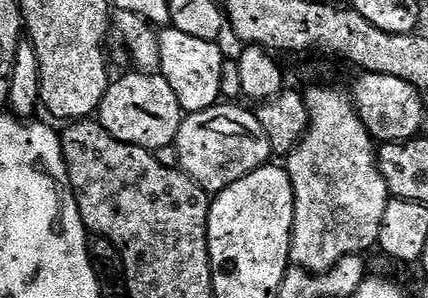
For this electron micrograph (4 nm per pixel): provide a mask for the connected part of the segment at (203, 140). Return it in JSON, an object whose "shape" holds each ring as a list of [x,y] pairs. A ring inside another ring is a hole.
{"shape":[[[220,102],[213,108],[206,108],[204,112],[190,113],[184,119],[183,123],[179,125],[179,134],[175,138],[173,145],[173,152],[179,155],[178,163],[181,165],[182,171],[186,172],[193,180],[200,182],[206,181],[206,176],[212,172],[215,176],[232,175],[231,168],[227,164],[219,164],[222,160],[231,160],[235,156],[235,148],[247,148],[255,140],[255,132],[257,136],[257,129],[259,128],[259,117],[254,111],[242,112],[239,108],[234,108],[231,104]]]}

